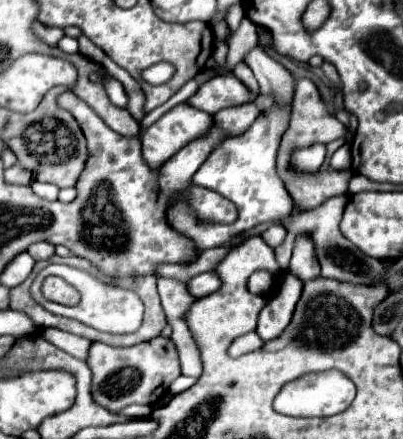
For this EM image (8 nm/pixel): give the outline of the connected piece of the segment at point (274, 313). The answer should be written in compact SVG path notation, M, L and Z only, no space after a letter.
M285 272L279 284L279 292L267 302L267 306L259 314L257 334L263 338L263 342L277 338L291 322L295 304L301 296L301 288L303 288L303 282L295 274Z

